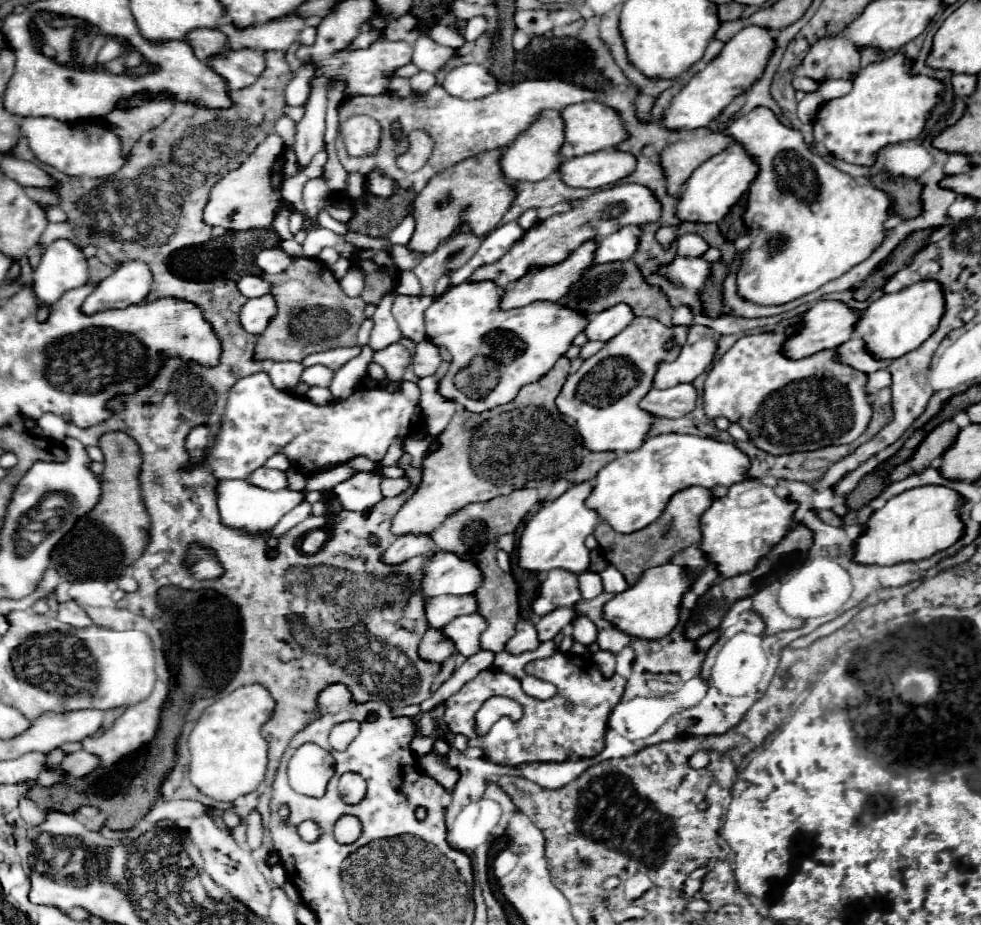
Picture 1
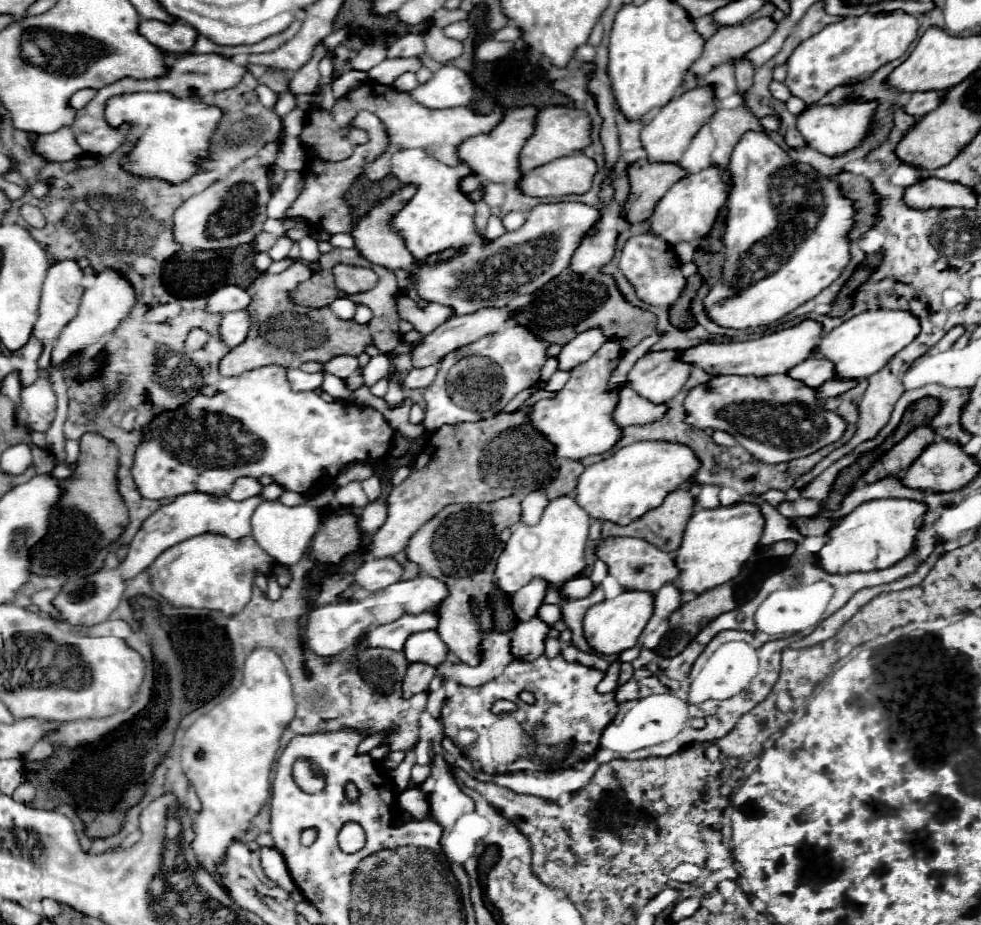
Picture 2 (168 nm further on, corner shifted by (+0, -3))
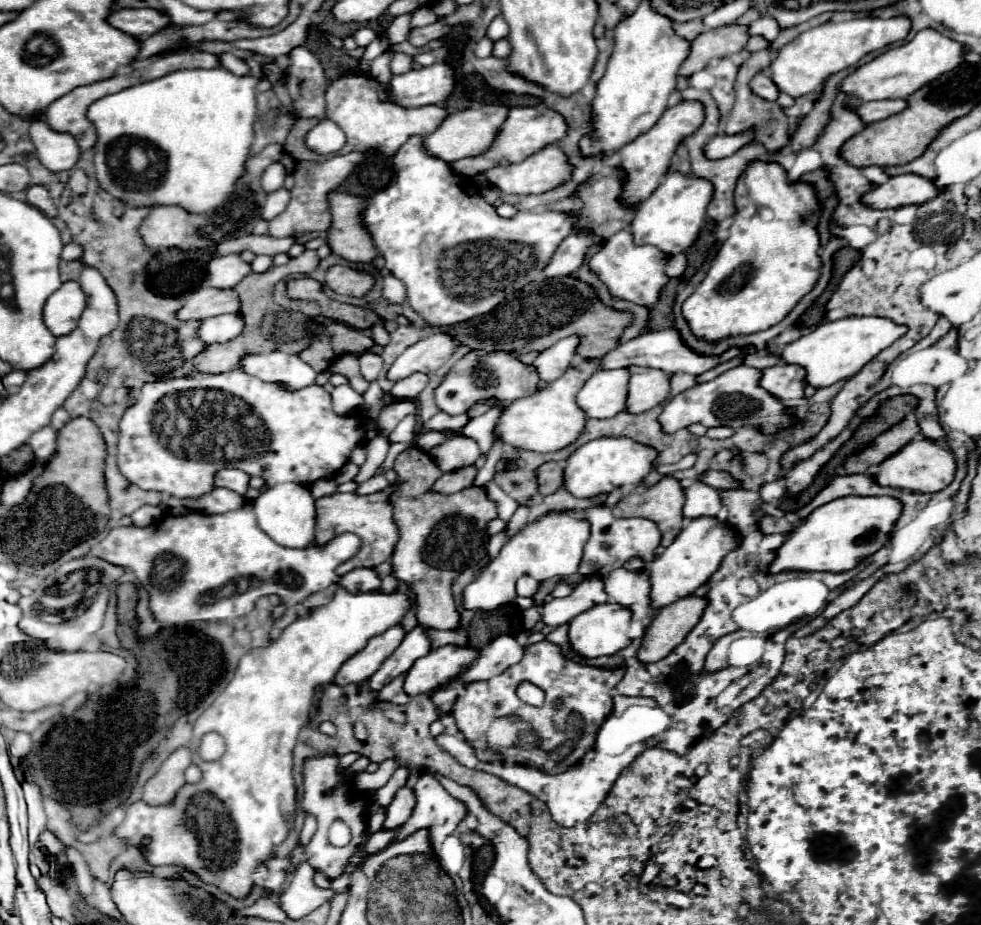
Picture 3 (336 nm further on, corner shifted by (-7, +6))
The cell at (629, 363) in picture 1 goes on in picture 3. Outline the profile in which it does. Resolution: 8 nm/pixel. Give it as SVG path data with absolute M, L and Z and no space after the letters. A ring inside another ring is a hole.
M586 358L578 366L570 368L564 376L548 384L544 390L508 404L508 408L502 412L496 424L502 440L518 450L534 450L534 452L558 452L574 444L586 430L588 422L586 412L580 406L576 406L576 394L580 392L584 382L598 370L600 370L600 358Z

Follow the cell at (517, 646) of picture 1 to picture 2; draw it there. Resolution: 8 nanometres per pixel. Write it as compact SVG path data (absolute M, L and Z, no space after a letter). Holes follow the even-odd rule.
M491 631L491 633L485 633L483 635L483 641L479 645L479 663L473 667L473 665L467 665L467 663L441 663L435 667L435 677L439 677L441 681L455 681L459 685L467 685L467 687L479 687L495 677L499 677L503 673L503 669L513 663L513 655L509 651L509 635L507 633L497 633L497 631Z

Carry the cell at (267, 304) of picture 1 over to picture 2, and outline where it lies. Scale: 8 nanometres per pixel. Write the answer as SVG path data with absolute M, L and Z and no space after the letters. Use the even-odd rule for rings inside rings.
M247 311L225 313L219 323L219 337L225 345L237 347L247 337L247 329L249 329L249 313Z

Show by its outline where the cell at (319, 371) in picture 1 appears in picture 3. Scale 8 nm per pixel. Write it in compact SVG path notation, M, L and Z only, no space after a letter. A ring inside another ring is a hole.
M286 352L246 356L240 368L250 372L252 376L258 376L260 380L282 382L288 388L304 388L316 382L316 372L296 354L286 354Z

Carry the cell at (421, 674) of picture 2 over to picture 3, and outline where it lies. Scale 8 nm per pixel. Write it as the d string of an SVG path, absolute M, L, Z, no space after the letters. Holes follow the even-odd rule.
M406 674L396 676L390 684L386 684L378 692L378 700L386 700L386 702L394 702L394 704L408 704L410 696L404 692L404 678L406 678Z

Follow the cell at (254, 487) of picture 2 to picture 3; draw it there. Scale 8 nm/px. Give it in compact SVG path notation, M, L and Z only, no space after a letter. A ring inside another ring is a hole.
M222 468L216 474L214 484L222 486L222 488L228 488L228 490L234 490L234 492L238 492L242 496L250 486L250 474L238 470L238 468Z

